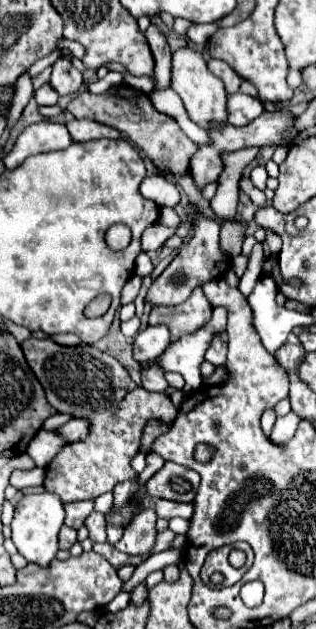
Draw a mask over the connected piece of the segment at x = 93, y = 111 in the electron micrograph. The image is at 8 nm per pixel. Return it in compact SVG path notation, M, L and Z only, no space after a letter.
M129 85L111 87L109 91L105 91L101 95L95 95L91 91L83 91L73 97L73 101L69 103L69 111L77 119L95 119L107 127L115 127L117 131L125 133L139 149L143 149L147 153L147 157L157 167L165 167L173 175L183 175L189 169L189 159L199 149L199 145L195 145L181 131L179 123L173 117L159 113L145 93L141 93Z

